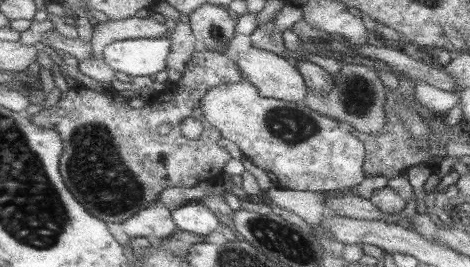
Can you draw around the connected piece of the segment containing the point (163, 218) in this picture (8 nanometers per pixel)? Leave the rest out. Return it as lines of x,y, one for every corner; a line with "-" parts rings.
157,201
150,208
141,210
121,224
121,228
130,238
142,237
151,241
166,239
178,225
174,222
173,211
164,203

